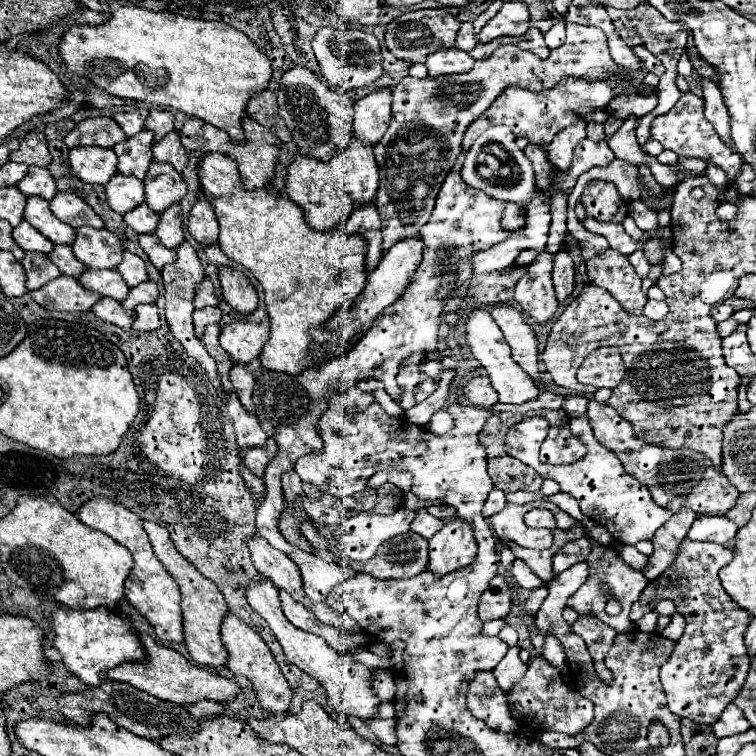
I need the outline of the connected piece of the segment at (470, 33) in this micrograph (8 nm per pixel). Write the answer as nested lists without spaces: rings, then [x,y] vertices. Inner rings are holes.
[[[462,23],[460,31],[458,31],[458,37],[456,37],[456,47],[462,49],[462,51],[470,51],[474,45],[476,45],[476,35],[474,35],[474,29],[472,29],[472,23]]]

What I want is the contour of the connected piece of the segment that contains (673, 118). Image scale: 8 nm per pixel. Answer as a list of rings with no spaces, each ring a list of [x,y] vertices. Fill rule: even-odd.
[[[692,91],[683,93],[674,108],[668,111],[666,115],[654,117],[652,127],[650,127],[650,137],[660,141],[664,145],[664,149],[672,149],[678,155],[698,157],[706,163],[718,165],[728,175],[728,179],[734,179],[740,171],[742,157],[738,157],[738,153],[734,153],[734,149],[730,149],[726,143],[720,141],[718,133],[714,131],[714,127],[704,117],[704,101],[698,95],[694,95]]]

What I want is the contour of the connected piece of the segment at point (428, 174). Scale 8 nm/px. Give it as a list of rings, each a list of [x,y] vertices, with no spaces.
[[[576,23],[566,25],[566,43],[552,49],[548,59],[538,59],[530,51],[514,45],[500,45],[490,57],[476,61],[470,73],[442,77],[402,77],[394,85],[392,123],[382,141],[374,147],[374,157],[380,169],[380,187],[376,207],[382,217],[382,249],[386,251],[396,241],[418,235],[418,229],[428,221],[436,195],[444,177],[462,153],[462,137],[472,121],[510,85],[530,91],[554,89],[564,77],[586,81],[612,81],[624,75],[622,67],[610,57],[606,37],[598,27]]]

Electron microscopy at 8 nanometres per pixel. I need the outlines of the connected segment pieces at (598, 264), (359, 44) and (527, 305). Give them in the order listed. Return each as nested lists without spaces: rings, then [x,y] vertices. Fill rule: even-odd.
[[[606,251],[586,261],[586,267],[590,281],[598,287],[604,287],[622,305],[626,313],[642,313],[642,307],[648,299],[640,291],[642,279],[636,275],[628,259],[622,259],[618,251]]]
[[[322,27],[314,35],[312,41],[314,55],[320,63],[320,71],[326,81],[340,89],[366,87],[382,75],[382,55],[378,47],[378,39],[372,33],[364,33],[358,29],[332,29]]]
[[[548,251],[538,253],[538,257],[528,265],[526,275],[516,285],[514,299],[518,301],[522,311],[528,313],[538,323],[548,321],[558,309],[550,277],[552,261],[554,261],[552,253]]]

